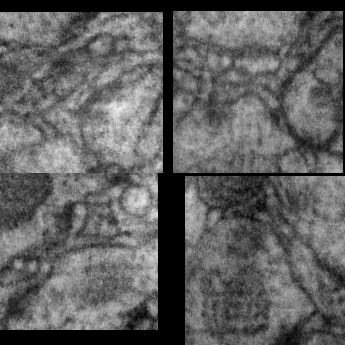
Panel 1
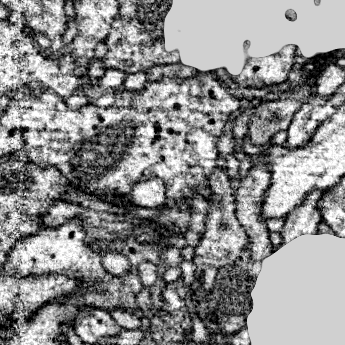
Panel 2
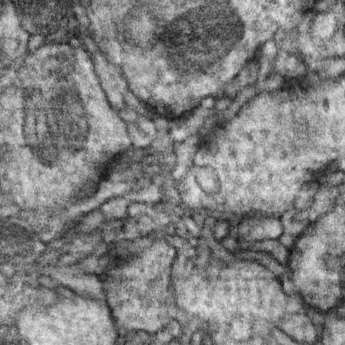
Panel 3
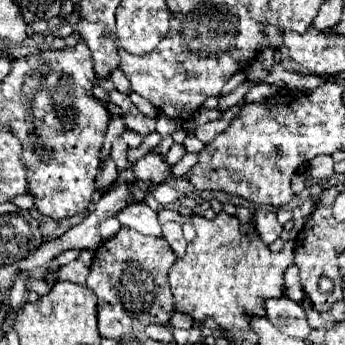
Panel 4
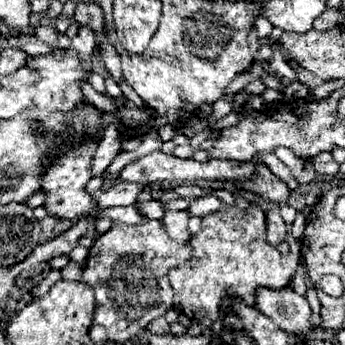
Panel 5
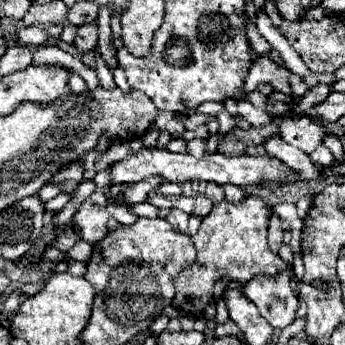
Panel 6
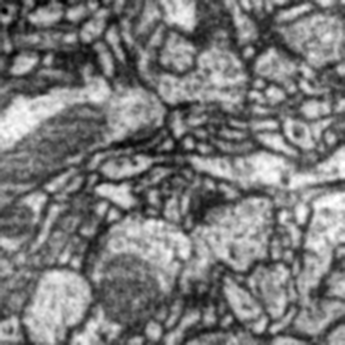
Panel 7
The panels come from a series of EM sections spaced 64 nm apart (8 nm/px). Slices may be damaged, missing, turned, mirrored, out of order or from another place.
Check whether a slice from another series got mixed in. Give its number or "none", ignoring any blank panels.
2

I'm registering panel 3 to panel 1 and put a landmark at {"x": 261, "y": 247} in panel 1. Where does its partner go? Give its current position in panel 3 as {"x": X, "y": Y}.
{"x": 78, "y": 72}

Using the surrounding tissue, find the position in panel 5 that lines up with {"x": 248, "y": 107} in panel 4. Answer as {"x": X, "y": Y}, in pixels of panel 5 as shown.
{"x": 246, "y": 111}

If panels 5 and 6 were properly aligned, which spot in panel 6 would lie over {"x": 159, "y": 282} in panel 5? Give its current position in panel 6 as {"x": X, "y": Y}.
{"x": 160, "y": 285}

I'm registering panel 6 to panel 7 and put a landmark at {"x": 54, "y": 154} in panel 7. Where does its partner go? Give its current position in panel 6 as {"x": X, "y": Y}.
{"x": 59, "y": 156}

